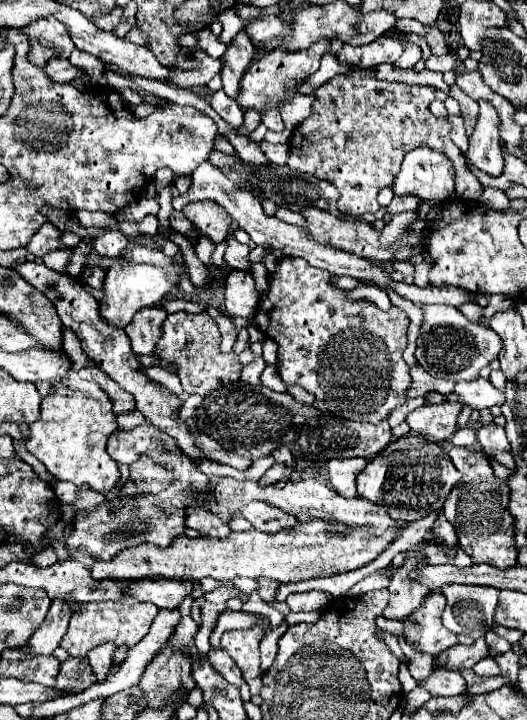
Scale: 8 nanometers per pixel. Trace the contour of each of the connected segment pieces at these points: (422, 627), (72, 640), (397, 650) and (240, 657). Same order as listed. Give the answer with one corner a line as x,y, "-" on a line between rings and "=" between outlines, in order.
436,590
434,594
426,596
426,602
422,608
418,608
418,612
404,620
404,638
412,648
416,648
416,652
436,658
444,650
458,644
456,634
450,634
440,620
444,606
446,600
442,592
=
64,596
62,600
70,604
72,618
66,634
60,640
60,646
72,658
88,658
88,652
104,642
114,642
116,648
132,648
148,634
154,616
158,614
158,608
152,602
140,602
132,598
120,602
78,602
72,596
=
380,630
380,632
376,632
376,634
378,634
378,638
380,638
380,640
384,640
384,642
388,644
388,648
392,650
392,654
394,654
394,656
398,656
400,662
407,664
410,663
410,660
404,657
404,652
402,652
402,648
400,648
400,644
398,644
398,640
396,640
394,636
390,636
390,634
382,632
382,630
=
258,614
258,618
262,620
262,624
246,628
246,630
228,630
220,638
222,650
226,650
236,660
252,694
260,694
260,690
262,690
262,670
260,670
258,644
260,644
262,634
268,626
268,618
264,614

